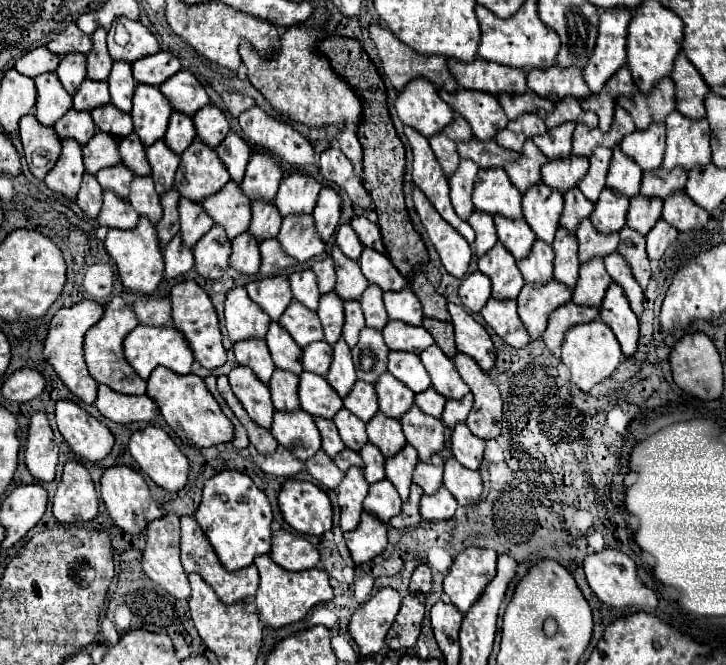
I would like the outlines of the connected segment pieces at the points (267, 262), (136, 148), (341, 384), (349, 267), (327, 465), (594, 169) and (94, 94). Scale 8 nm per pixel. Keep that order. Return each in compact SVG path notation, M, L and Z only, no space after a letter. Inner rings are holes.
M268 238L264 242L260 242L260 252L262 252L262 266L260 272L264 276L274 276L284 272L288 266L294 266L296 260L288 258L288 254L284 254L280 250L280 244L276 242L276 238Z
M136 132L128 134L128 138L120 140L120 156L122 162L138 176L148 176L150 174L150 164L146 160L146 150L138 138Z
M340 338L340 342L336 342L332 346L332 368L328 370L326 380L338 392L340 398L344 398L356 382L356 370L354 370L352 354L350 354L350 348L344 342L344 338Z
M334 244L332 248L332 260L336 266L338 282L336 282L336 294L342 300L352 300L360 298L362 292L368 288L368 280L362 276L360 264L348 256L342 254L342 250Z
M318 450L312 458L308 458L306 468L308 468L308 472L310 472L320 484L324 484L326 488L332 488L332 490L338 488L338 484L340 484L342 478L344 478L344 472L334 464L332 458L328 458L328 456L324 454L324 450Z
M598 146L596 152L592 152L590 158L590 168L588 174L582 178L582 182L578 184L578 188L582 190L582 194L590 200L596 202L600 196L600 190L606 186L606 174L608 174L608 166L610 166L610 158L612 158L612 150Z
M86 78L78 92L74 94L74 108L76 110L94 110L98 106L104 106L110 102L108 82L92 82Z

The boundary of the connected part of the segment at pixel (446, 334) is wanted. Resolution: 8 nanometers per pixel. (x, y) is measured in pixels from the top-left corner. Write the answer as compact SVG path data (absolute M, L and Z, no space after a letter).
M424 318L422 326L432 334L434 342L442 348L442 352L448 358L456 356L456 344L454 344L454 328L450 322L442 322L442 320L432 320L432 318Z

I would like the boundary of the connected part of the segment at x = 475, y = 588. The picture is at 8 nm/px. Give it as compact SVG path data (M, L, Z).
M468 548L454 558L454 564L444 578L444 592L462 614L468 612L482 596L486 584L494 578L496 558L498 554L490 548Z

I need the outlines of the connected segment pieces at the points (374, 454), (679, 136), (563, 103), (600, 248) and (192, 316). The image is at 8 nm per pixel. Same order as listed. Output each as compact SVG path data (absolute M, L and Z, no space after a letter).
M366 444L360 450L360 456L364 460L364 476L368 480L368 484L380 482L386 474L384 474L384 456L380 454L380 450L374 444Z
M680 112L668 114L666 122L666 152L664 170L682 166L684 170L704 168L710 162L710 128L708 120L702 118L692 122Z
M572 96L562 98L560 102L556 102L552 112L544 114L544 122L546 122L548 128L554 128L554 126L558 126L562 122L568 122L568 120L584 122L586 126L598 126L598 116L592 114L592 112L582 110L580 102L576 98L572 98Z
M584 218L584 222L580 222L578 230L576 230L576 238L580 242L580 262L588 262L594 256L608 256L618 248L620 236L616 234L600 234L590 218Z
M186 280L186 282L180 282L180 284L176 284L172 288L170 300L172 300L174 328L178 328L188 338L196 360L208 370L222 366L226 362L226 350L222 346L222 334L220 334L220 328L218 328L218 316L216 316L216 310L212 306L210 296L194 280Z

